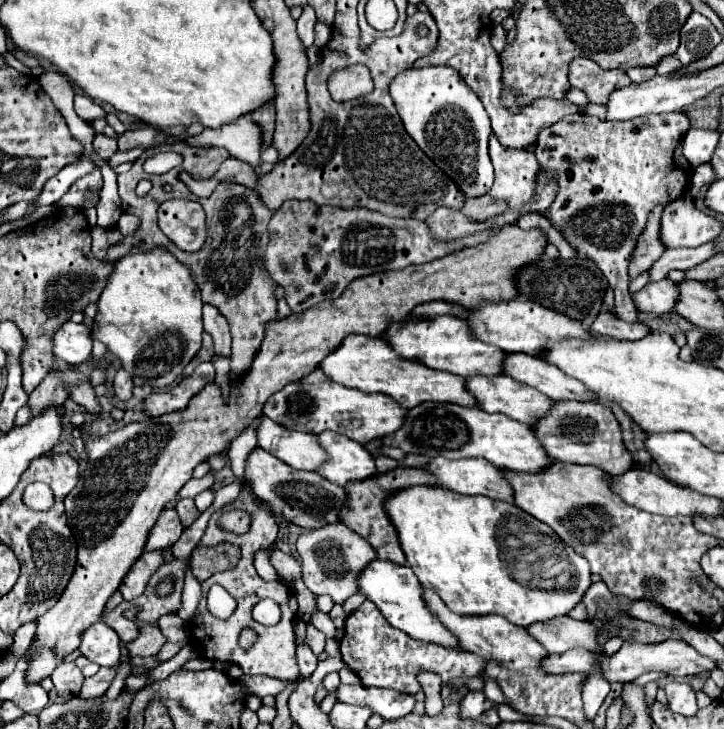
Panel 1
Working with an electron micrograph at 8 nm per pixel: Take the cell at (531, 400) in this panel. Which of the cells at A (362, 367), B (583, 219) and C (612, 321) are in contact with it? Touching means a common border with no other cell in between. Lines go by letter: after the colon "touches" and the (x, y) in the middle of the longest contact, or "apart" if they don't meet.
A: touches (469, 392)
B: apart
C: apart

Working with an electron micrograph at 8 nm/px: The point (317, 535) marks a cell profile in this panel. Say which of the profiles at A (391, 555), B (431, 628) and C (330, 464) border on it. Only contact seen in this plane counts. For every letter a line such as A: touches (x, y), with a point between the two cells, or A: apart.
A: touches (360, 536)
B: touches (360, 570)
C: apart

